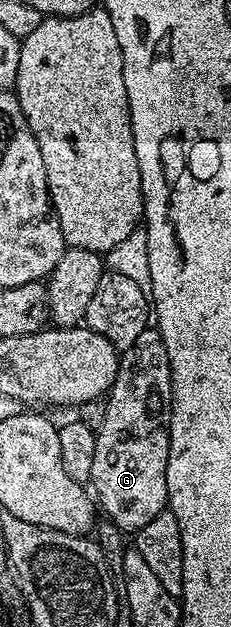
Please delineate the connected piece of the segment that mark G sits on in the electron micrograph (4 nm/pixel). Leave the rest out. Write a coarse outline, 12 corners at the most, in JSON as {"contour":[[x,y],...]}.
{"contour":[[120,353],[89,482],[131,536],[168,509],[171,365]]}

